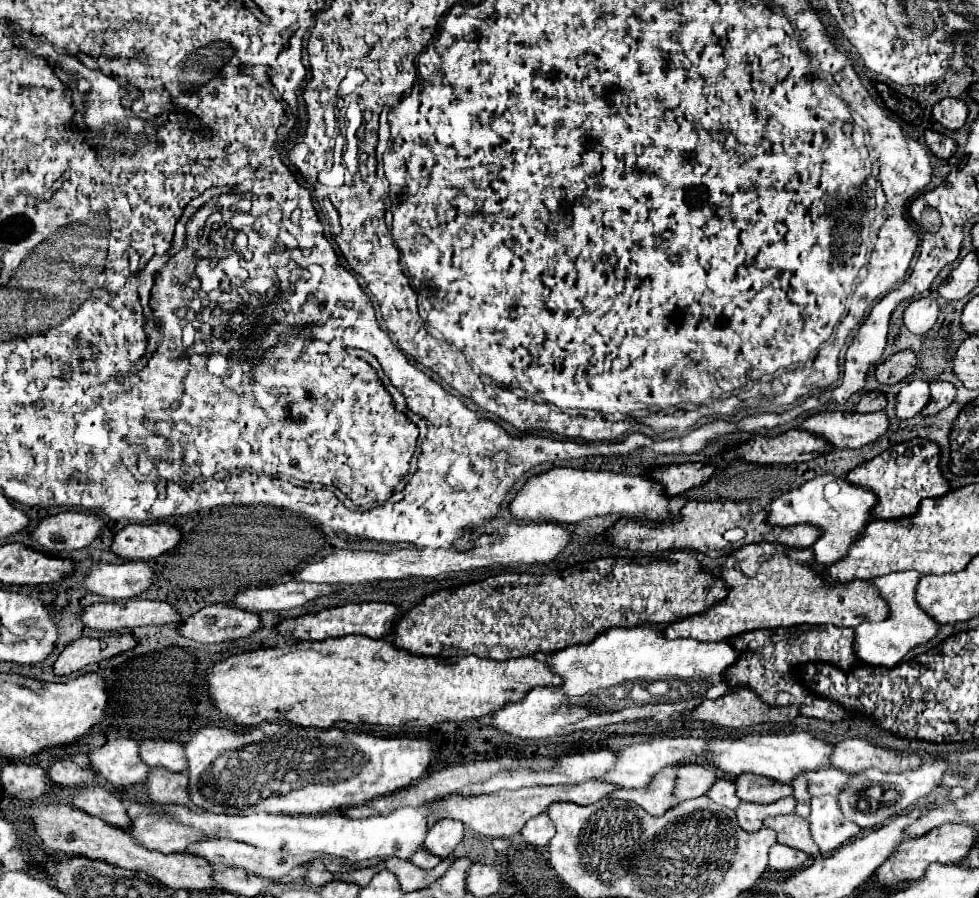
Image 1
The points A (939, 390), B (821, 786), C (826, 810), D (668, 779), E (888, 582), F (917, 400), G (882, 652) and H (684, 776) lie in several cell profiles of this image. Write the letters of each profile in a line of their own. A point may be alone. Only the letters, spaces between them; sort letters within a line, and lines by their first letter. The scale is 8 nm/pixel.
A
B
C
D
E G
F
H

